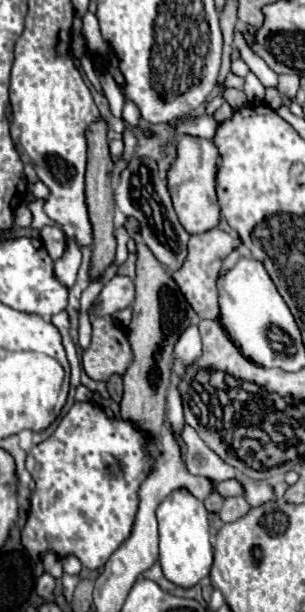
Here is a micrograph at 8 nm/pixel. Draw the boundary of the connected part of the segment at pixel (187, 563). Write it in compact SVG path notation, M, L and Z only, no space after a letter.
M177 488L157 506L157 522L159 522L159 562L165 578L177 586L191 588L201 578L209 576L213 564L213 548L209 538L207 510L203 502L197 500L187 488Z

